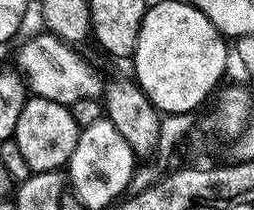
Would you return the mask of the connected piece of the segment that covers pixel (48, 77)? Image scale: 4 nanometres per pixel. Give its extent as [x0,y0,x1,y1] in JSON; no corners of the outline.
[17,32,103,106]

